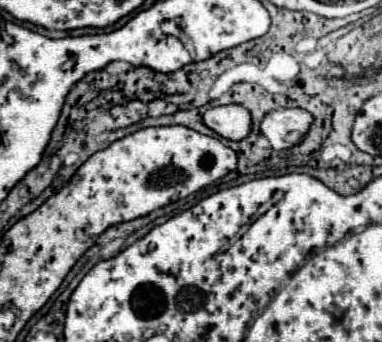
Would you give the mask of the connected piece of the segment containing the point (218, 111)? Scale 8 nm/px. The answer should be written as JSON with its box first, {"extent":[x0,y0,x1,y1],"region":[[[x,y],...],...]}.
{"extent":[203,104,251,140],"region":[[[241,104],[209,108],[203,122],[217,134],[229,140],[243,140],[251,132],[251,114]]]}

